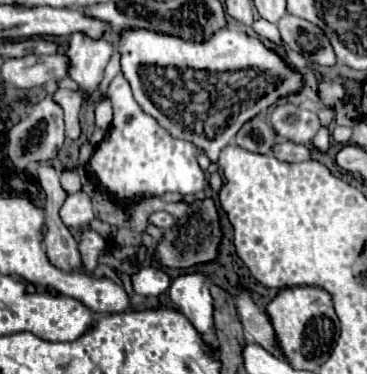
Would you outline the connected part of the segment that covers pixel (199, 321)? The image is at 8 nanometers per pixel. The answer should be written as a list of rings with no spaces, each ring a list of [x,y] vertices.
[[[191,271],[187,275],[179,275],[171,283],[169,297],[177,305],[177,309],[195,325],[195,329],[203,333],[203,339],[211,347],[217,347],[209,285],[211,285],[211,279],[207,273]]]

